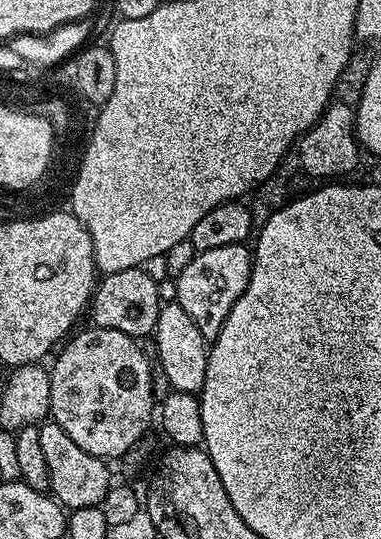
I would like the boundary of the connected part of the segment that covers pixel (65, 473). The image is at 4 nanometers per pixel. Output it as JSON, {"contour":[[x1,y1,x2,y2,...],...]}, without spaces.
{"contour":[[52,420,46,421,39,432,39,445,43,448,43,457,47,460,49,473,49,490,66,511,73,511,88,506,100,506,111,487,109,481,110,463,99,456,91,456,91,452,83,452,63,428]]}

